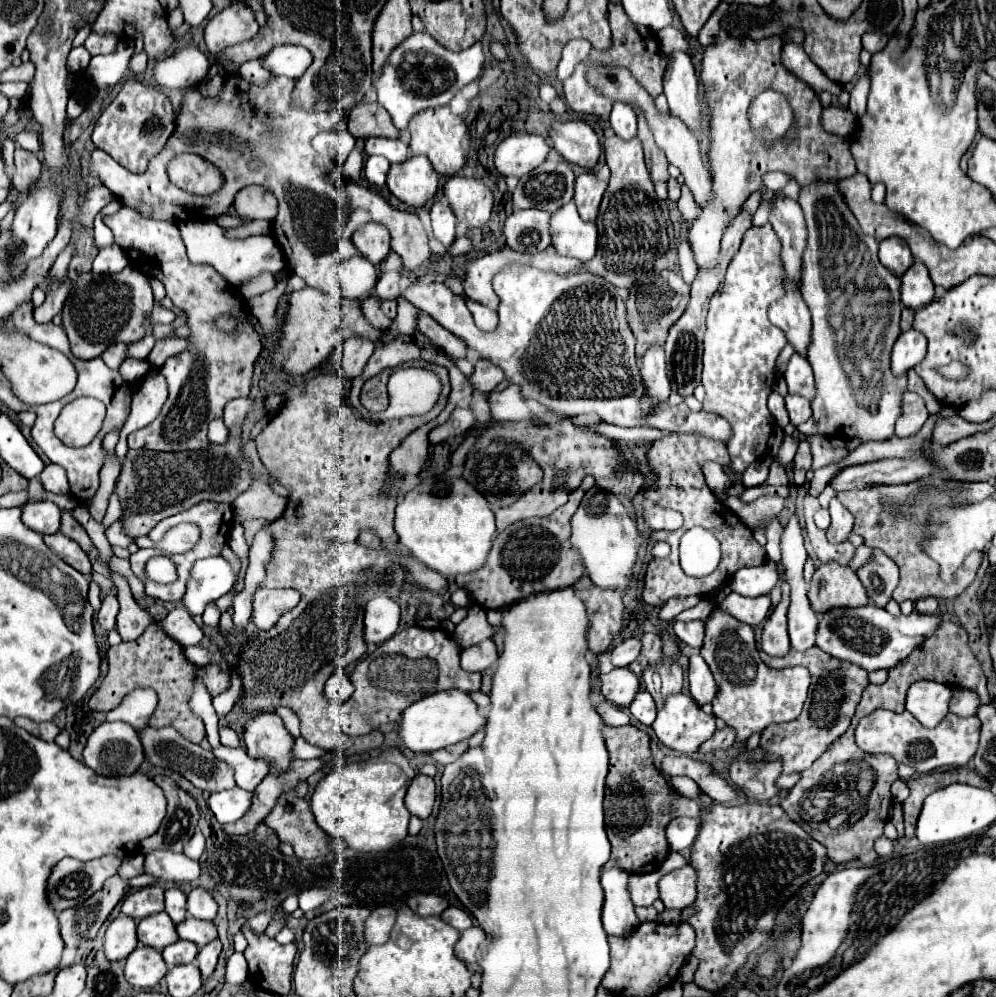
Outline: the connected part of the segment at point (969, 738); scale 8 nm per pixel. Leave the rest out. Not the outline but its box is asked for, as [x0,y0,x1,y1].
[856,710,980,772]

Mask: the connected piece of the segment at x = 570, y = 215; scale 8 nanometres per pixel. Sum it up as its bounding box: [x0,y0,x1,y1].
[550,202,598,262]

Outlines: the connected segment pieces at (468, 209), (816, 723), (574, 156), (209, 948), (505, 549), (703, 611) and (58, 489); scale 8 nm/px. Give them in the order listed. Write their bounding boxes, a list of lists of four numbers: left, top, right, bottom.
[[444,174,494,228],[760,646,870,774],[548,120,600,168],[194,938,222,980],[456,488,584,610],[674,598,713,621],[40,464,70,496]]

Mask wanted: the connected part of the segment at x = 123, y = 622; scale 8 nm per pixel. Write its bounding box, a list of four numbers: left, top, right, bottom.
[110,572,154,642]

